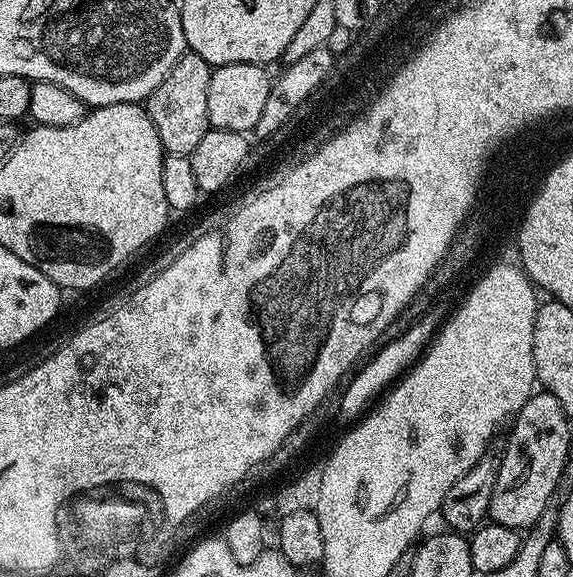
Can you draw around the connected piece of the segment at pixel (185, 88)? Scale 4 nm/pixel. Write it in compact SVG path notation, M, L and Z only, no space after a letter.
M190 51L184 52L177 59L175 66L165 75L151 96L145 102L149 119L153 119L153 127L157 127L157 135L161 139L167 153L185 153L190 155L201 143L201 135L209 128L209 79L212 66L201 55Z

